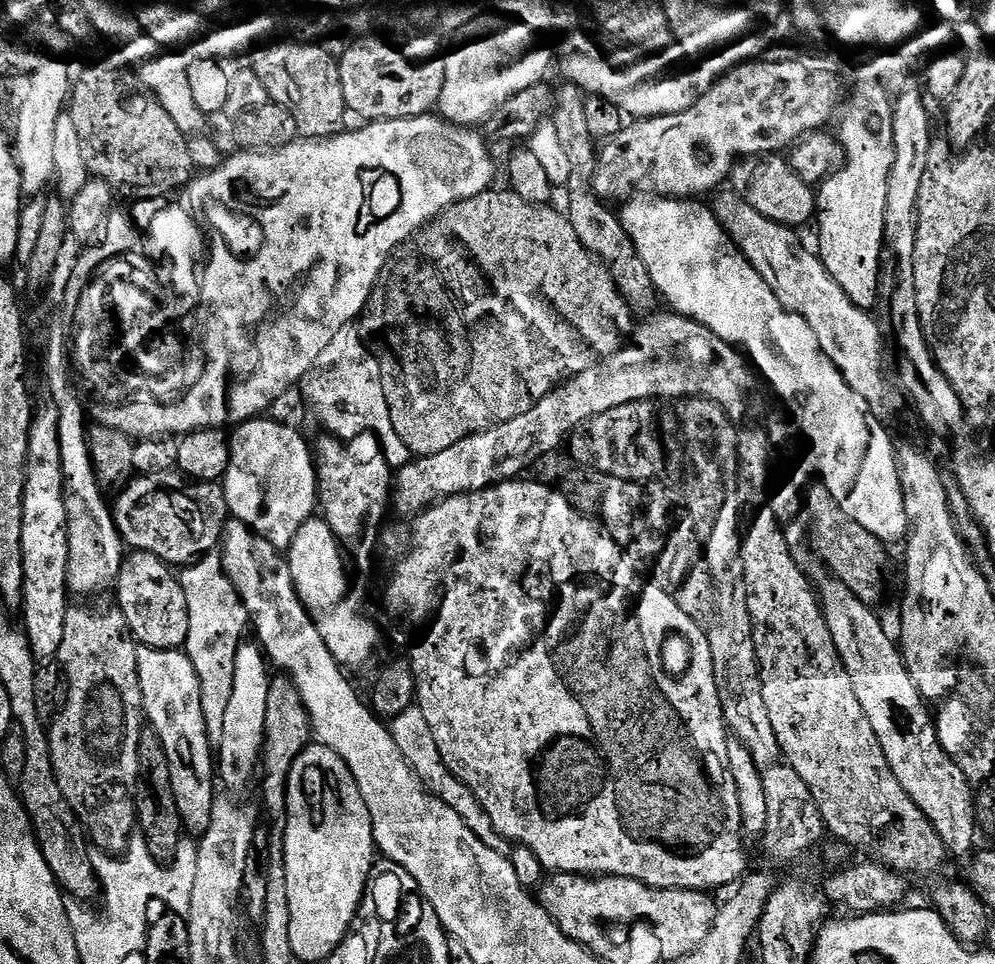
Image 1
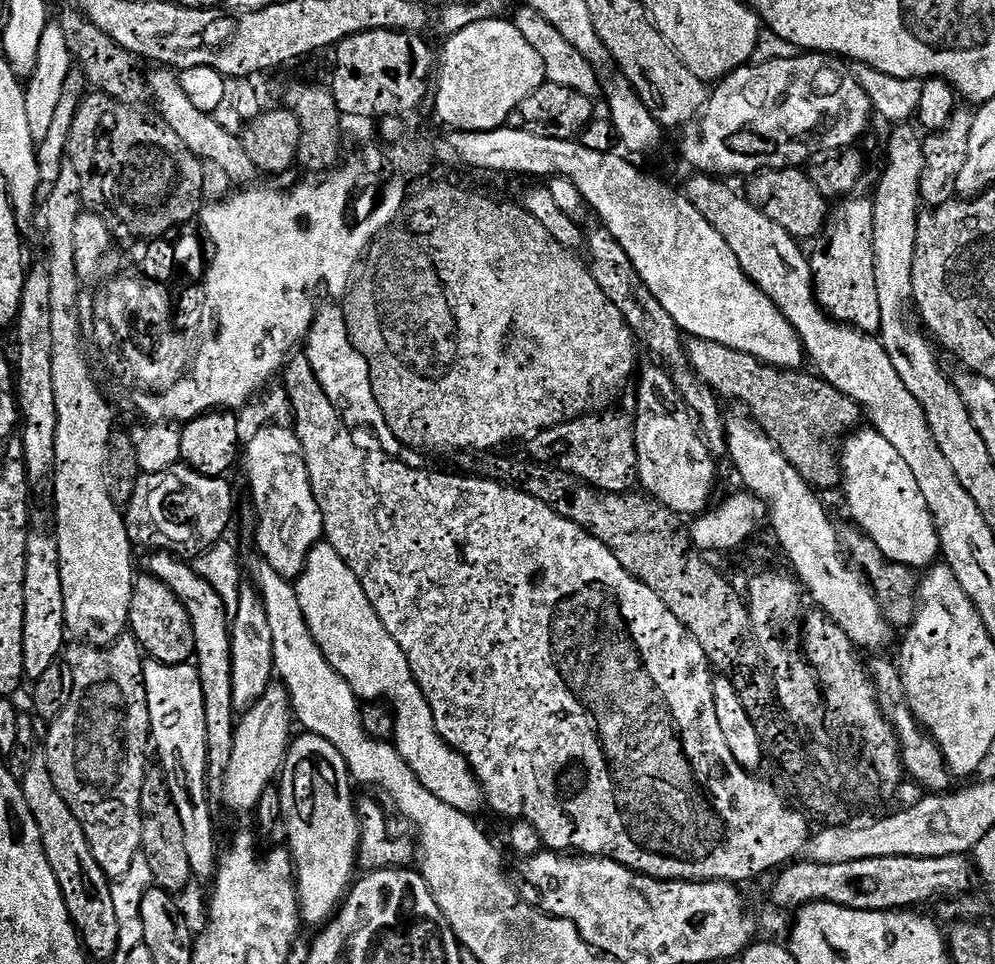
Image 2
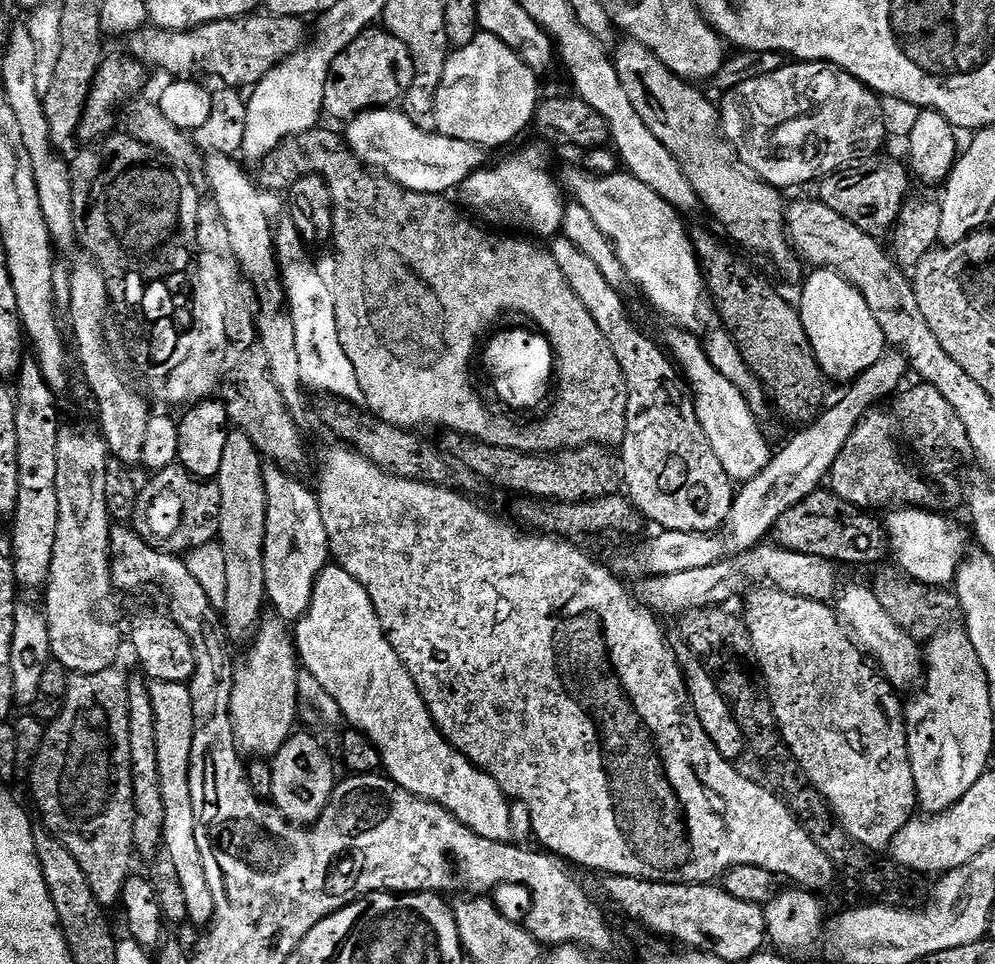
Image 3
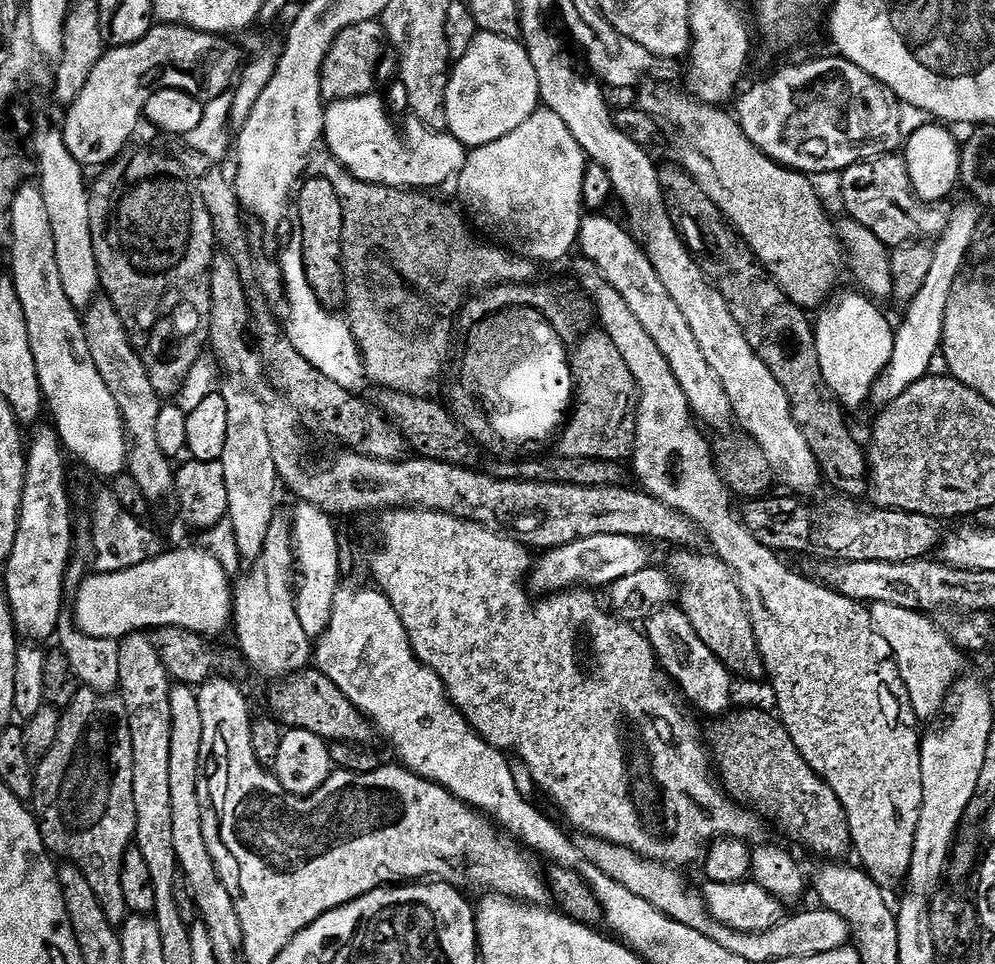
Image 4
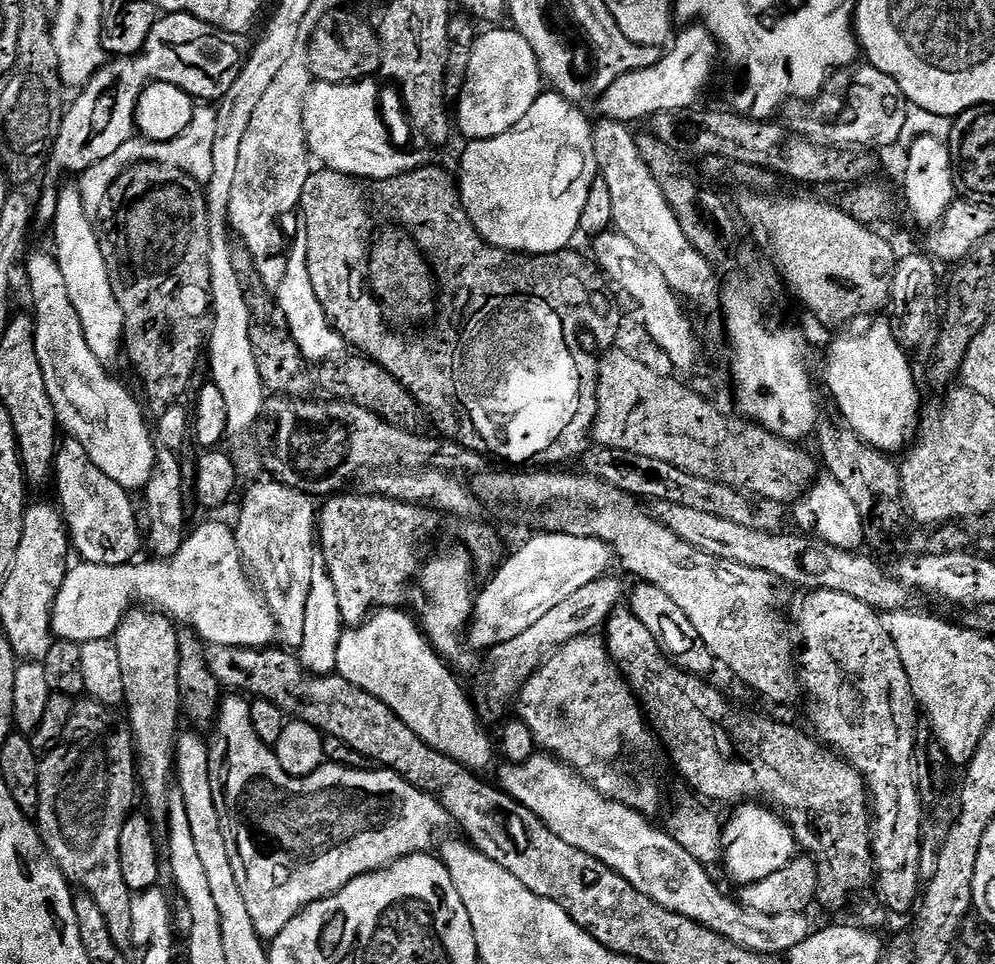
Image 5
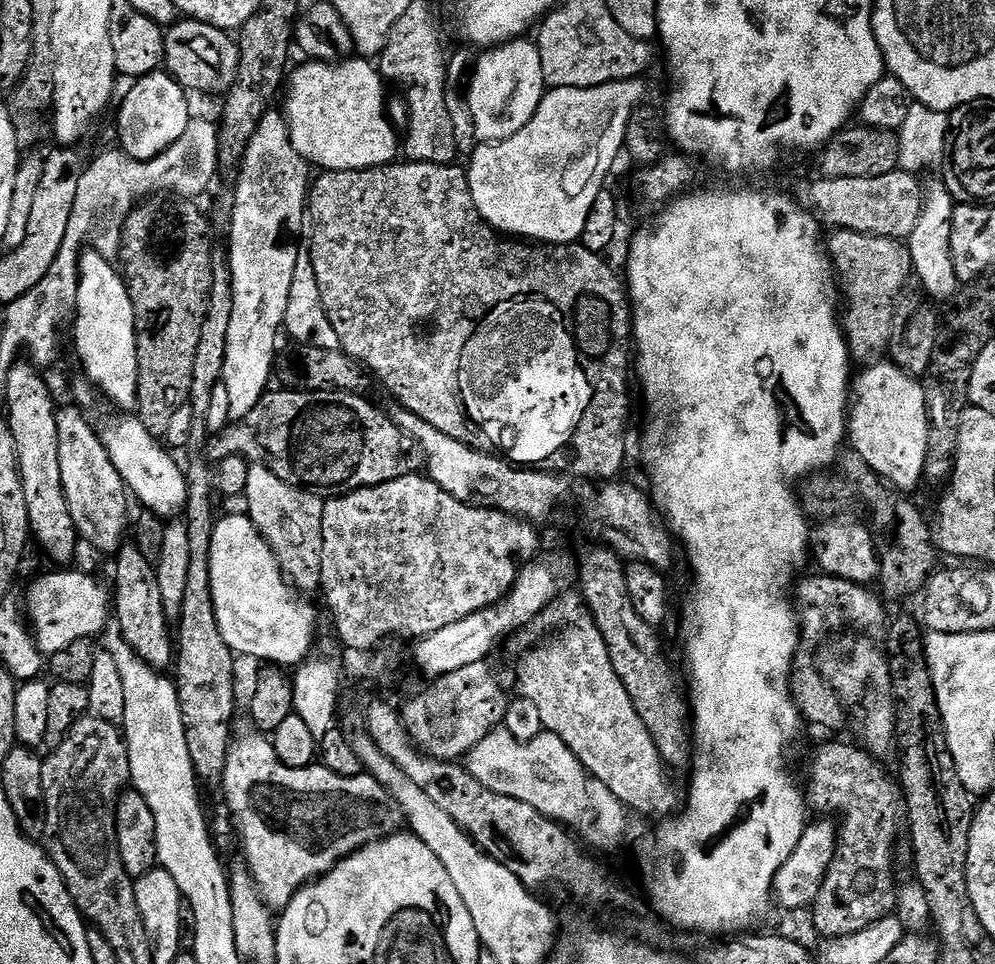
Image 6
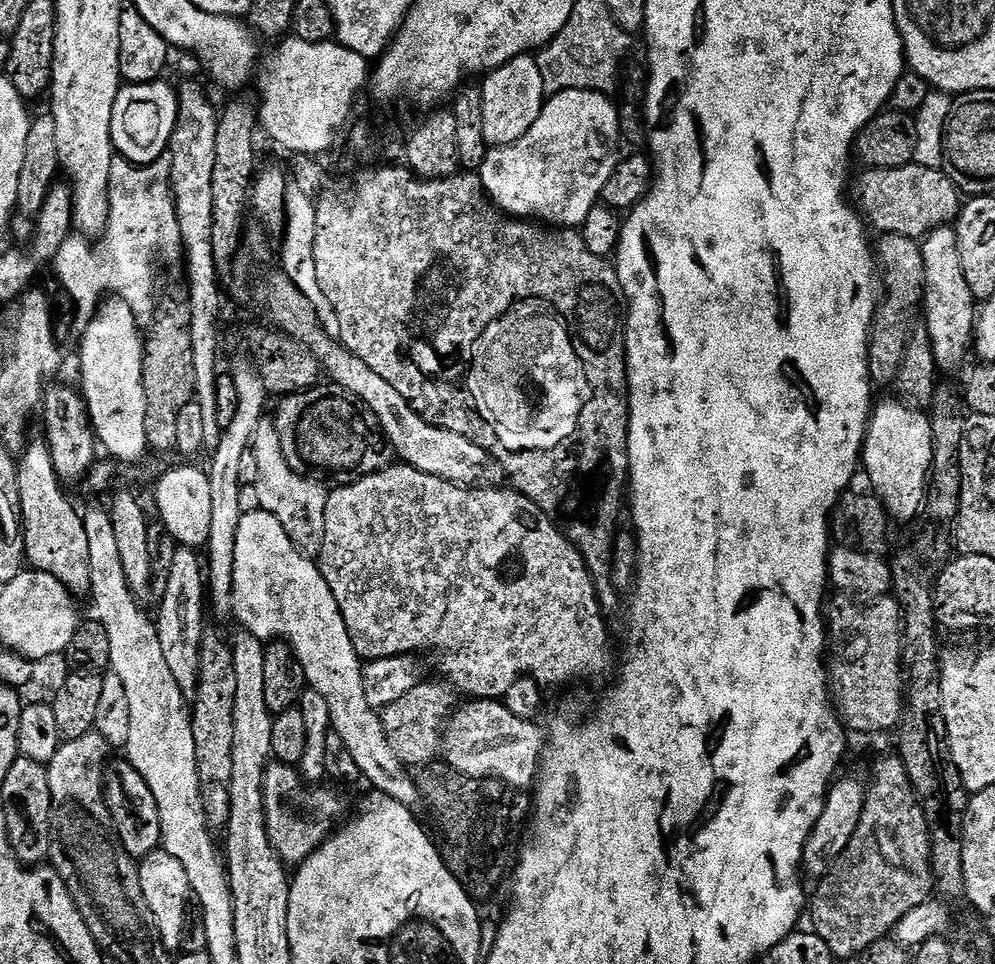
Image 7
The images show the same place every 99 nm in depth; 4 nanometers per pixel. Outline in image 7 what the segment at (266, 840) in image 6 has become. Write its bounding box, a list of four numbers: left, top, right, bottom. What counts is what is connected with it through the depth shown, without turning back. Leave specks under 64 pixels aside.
[264,762,345,865]

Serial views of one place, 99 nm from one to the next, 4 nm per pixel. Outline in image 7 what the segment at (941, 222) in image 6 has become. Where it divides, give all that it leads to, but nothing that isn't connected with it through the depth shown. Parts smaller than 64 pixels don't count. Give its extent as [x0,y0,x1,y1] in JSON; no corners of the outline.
[920,227,978,373]

